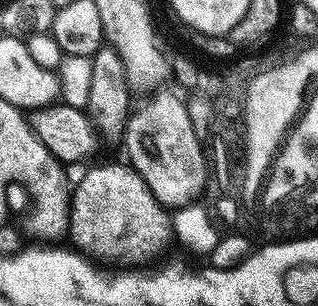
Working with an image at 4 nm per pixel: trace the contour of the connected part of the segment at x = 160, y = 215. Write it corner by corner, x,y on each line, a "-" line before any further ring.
110,162
87,172
70,195
70,229
73,249
95,263
142,266
158,258
175,237
172,214
158,202
152,189
129,164

